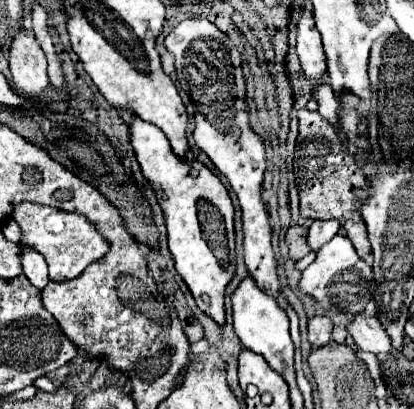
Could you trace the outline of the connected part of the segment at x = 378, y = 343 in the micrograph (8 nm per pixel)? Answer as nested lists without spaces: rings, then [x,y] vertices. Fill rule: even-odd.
[[[357,313],[347,323],[347,331],[351,333],[355,345],[361,351],[371,351],[379,357],[393,353],[389,347],[389,337],[387,337],[385,329],[381,327],[381,323],[375,321],[375,317],[369,317],[365,313]]]

